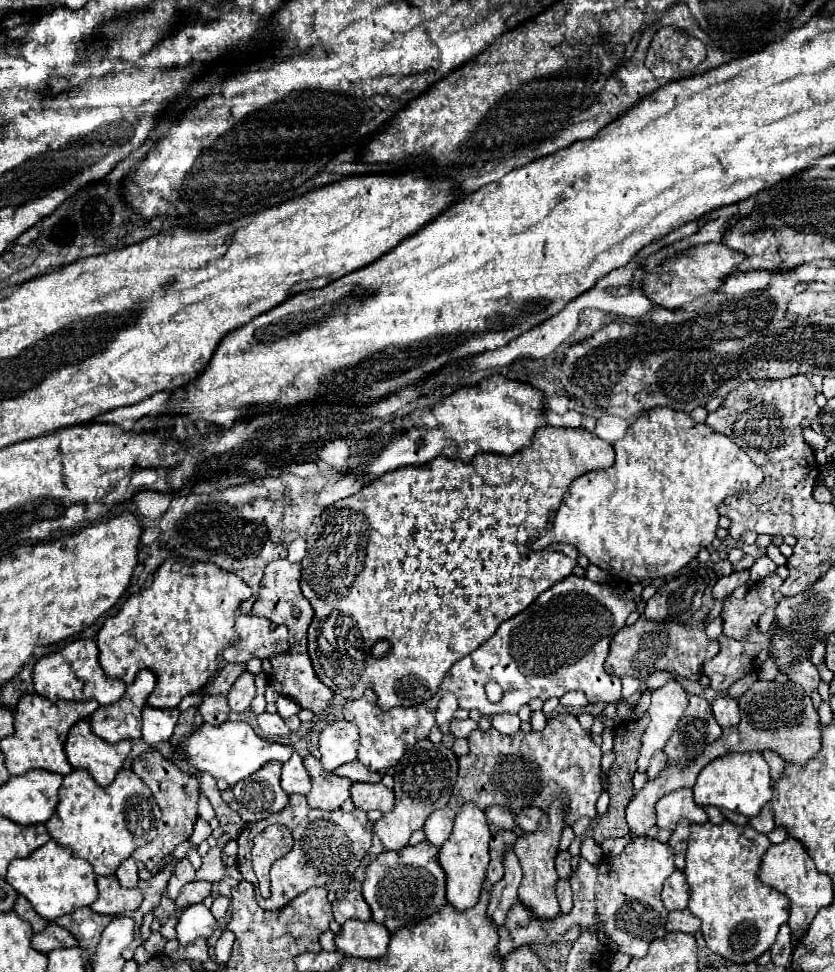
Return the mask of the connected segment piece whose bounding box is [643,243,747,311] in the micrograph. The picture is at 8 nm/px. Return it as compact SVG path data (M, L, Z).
M701 243L687 251L687 255L679 255L679 259L671 259L669 263L659 265L653 273L645 273L643 291L649 299L665 309L681 309L685 303L699 299L707 293L717 291L725 279L747 259L747 255L729 249L723 243Z

